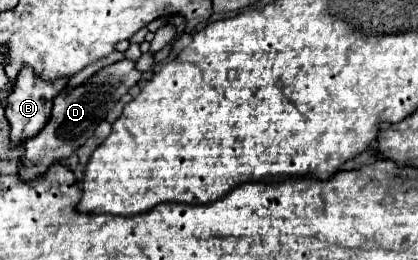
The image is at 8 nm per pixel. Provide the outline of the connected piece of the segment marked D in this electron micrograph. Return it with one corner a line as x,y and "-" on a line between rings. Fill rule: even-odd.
125,58
111,66
105,66
83,86
79,86
71,92
61,92
61,96
57,96
53,102
53,112
51,112
51,118
49,118
45,130
41,130
41,134
37,134
37,138
31,138
29,142
25,142
25,154
19,162
19,178
23,182
35,180
37,176
43,176
53,164
71,156
87,138
93,136
95,128
99,126
101,120
105,120
105,116
113,108
113,104
123,94
127,94
127,90
133,84
137,84
139,78
141,78
141,72
135,68
135,62

